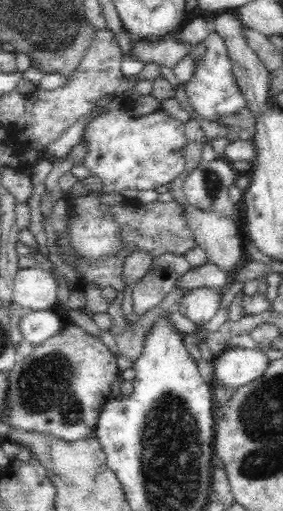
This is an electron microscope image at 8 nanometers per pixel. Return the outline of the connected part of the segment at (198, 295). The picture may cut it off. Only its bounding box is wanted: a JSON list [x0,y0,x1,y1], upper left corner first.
[177,287,220,325]

